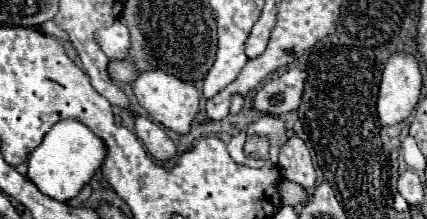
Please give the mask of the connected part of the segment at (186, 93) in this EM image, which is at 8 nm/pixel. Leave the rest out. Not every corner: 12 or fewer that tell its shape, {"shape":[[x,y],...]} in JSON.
{"shape":[[166,72],[132,86],[154,122],[190,132],[200,92]]}

